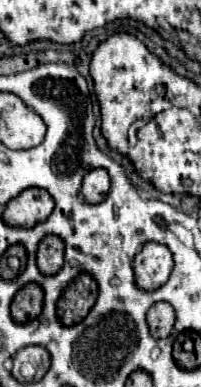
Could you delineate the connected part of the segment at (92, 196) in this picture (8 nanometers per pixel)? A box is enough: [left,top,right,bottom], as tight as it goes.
[81,167,111,203]

